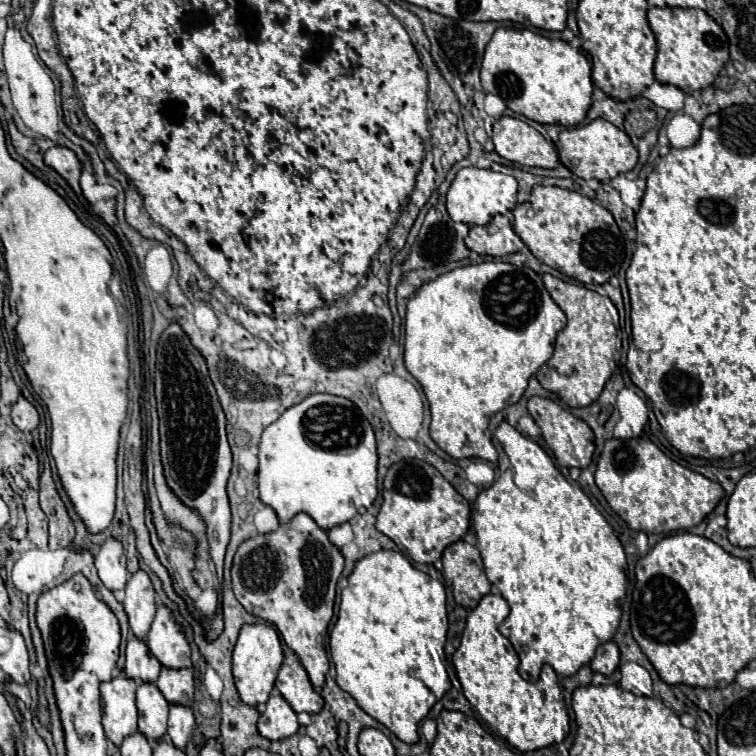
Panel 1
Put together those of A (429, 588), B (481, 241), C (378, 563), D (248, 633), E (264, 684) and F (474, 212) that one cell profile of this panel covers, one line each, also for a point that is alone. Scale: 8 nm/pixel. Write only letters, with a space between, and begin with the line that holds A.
A C
B
D E
F

